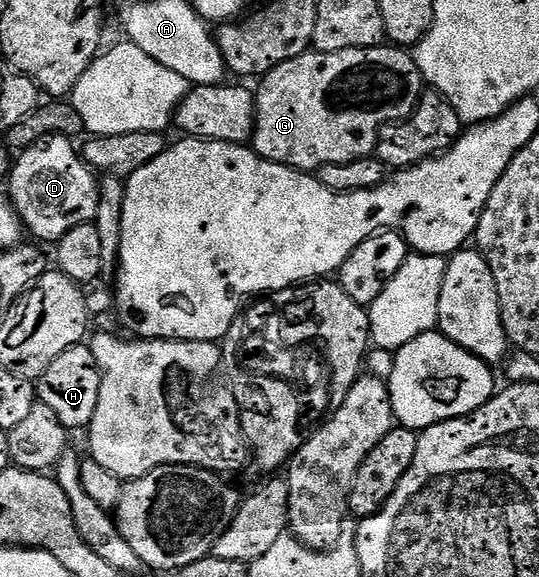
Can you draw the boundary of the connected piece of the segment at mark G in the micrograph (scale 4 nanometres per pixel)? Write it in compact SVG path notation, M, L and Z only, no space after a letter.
M375 46L373 48L349 48L348 50L336 50L335 52L315 52L313 50L300 54L296 58L292 58L288 62L280 62L280 66L276 66L271 72L267 72L261 77L262 84L253 93L254 97L254 134L252 137L252 150L261 160L267 160L273 164L283 164L285 168L293 168L299 172L307 174L317 173L319 168L326 164L344 164L353 160L364 160L374 156L374 147L378 144L378 133L381 132L385 124L392 124L401 121L403 118L409 117L412 112L412 103L410 104L410 96L406 93L406 88L412 95L421 97L423 95L424 81L413 67L407 66L401 72L398 67L402 63L407 63L408 56L405 51L399 50L394 46Z

